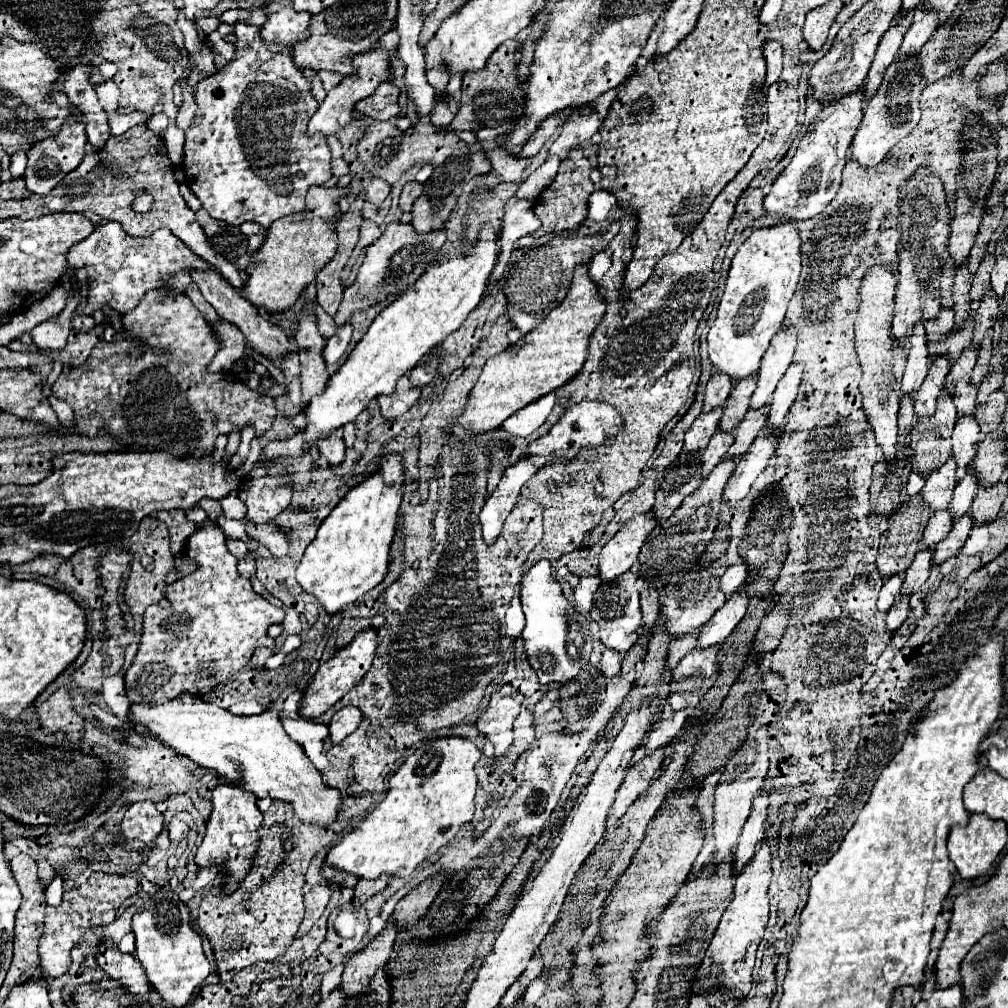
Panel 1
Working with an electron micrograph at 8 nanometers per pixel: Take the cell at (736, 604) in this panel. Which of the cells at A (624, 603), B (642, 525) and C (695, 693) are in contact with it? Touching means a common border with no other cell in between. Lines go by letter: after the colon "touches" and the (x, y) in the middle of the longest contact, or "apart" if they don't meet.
A: apart
B: apart
C: touches (708, 646)

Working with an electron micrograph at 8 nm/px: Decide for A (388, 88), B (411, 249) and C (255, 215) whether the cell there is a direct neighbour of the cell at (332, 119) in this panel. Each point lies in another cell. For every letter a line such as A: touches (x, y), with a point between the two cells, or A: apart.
A: touches (370, 95)
B: apart
C: touches (307, 124)

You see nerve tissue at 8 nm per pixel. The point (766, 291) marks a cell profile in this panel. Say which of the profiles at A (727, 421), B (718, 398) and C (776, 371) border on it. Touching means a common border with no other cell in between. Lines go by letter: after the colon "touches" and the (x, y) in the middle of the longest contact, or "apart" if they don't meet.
A: touches (744, 377)
B: touches (726, 374)
C: touches (767, 348)

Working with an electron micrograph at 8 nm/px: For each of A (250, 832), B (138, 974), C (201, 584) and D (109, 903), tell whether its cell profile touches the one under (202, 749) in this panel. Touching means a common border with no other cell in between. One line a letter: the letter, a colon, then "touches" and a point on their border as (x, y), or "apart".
A: touches (244, 789)
B: apart
C: touches (167, 700)
D: apart

